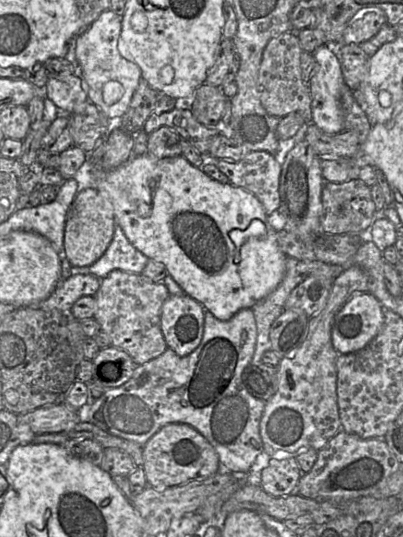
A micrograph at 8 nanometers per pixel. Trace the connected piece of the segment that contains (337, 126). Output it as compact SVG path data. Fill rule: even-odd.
M323 44L312 54L315 67L309 81L311 122L326 134L337 134L345 130L340 99L345 84L341 65L331 45Z

